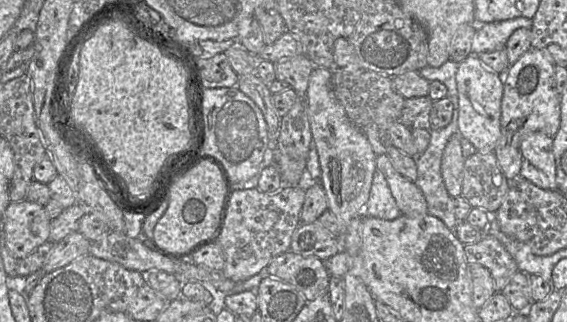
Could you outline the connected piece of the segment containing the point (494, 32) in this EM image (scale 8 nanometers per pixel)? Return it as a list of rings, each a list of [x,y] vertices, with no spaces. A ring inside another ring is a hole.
[[[526,17],[491,23],[474,21],[472,25],[476,28],[476,33],[472,41],[472,54],[505,49],[506,42],[514,31],[520,28],[531,29],[532,23],[532,19]]]

